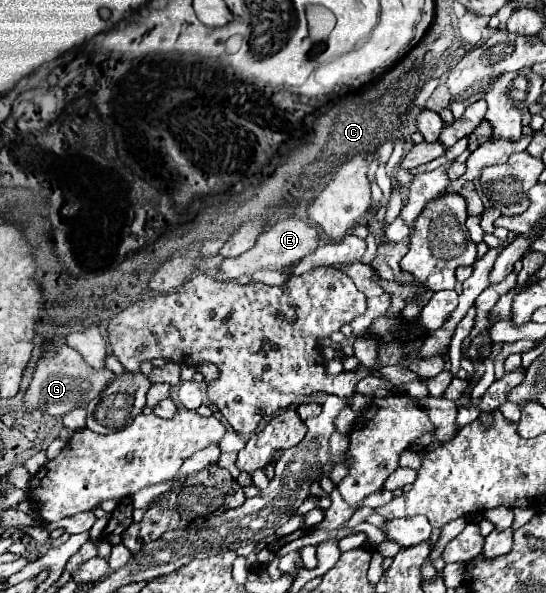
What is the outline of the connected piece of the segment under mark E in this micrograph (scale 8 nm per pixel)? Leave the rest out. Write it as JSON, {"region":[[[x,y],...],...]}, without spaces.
{"region":[[[284,218],[284,220],[278,220],[276,224],[272,224],[270,230],[262,232],[260,238],[256,240],[256,244],[248,252],[240,254],[238,258],[224,260],[220,270],[226,274],[228,280],[246,284],[246,282],[250,282],[252,274],[258,270],[290,270],[290,268],[294,268],[294,264],[300,262],[304,256],[312,254],[316,250],[316,246],[318,246],[316,228],[312,228],[306,222],[296,220],[296,218]]]}

